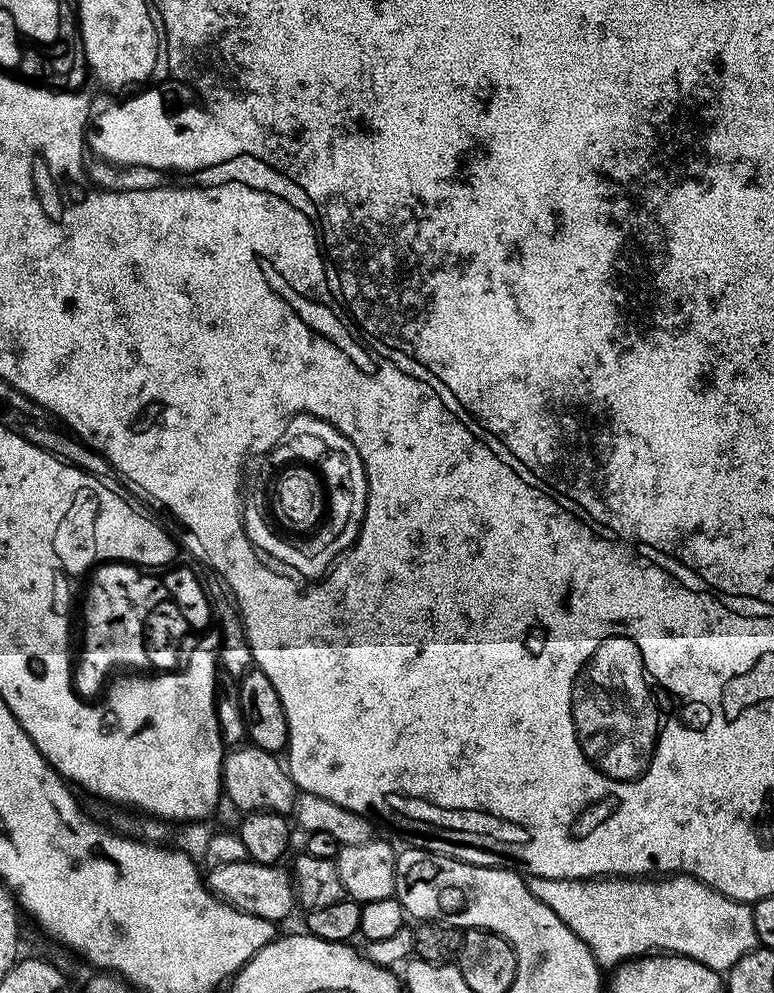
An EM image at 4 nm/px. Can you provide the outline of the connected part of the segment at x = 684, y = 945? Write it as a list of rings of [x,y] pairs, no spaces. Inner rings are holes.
[[[528,876],[526,883],[530,894],[550,906],[586,942],[597,964],[608,970],[637,956],[660,953],[685,956],[724,974],[758,944],[751,907],[726,898],[692,876],[590,880],[543,880]]]

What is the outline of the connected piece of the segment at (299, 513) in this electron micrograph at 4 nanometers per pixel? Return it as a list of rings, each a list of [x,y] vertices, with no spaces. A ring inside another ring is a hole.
[[[267,455],[263,457],[263,463],[257,468],[257,473],[262,475],[265,481],[264,487],[257,489],[254,499],[248,503],[254,506],[268,526],[270,534],[282,544],[282,548],[296,548],[298,552],[304,552],[308,544],[308,536],[318,526],[324,510],[326,500],[326,482],[322,476],[322,470],[312,464],[310,458],[284,458],[274,460]],[[272,530],[284,530],[284,532],[272,532]]]

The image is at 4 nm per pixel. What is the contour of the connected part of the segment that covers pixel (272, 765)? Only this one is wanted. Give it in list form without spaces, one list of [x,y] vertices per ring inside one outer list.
[[[255,746],[233,748],[224,758],[222,792],[240,814],[250,812],[279,812],[288,814],[296,807],[298,789],[288,769],[275,755]]]

